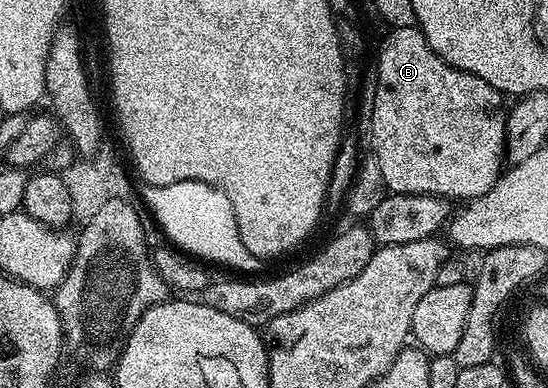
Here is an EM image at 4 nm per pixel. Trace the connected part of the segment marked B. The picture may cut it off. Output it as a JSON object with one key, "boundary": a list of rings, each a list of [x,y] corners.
{"boundary":[[[417,25],[395,26],[389,31],[390,35],[382,42],[382,47],[378,50],[378,75],[374,78],[374,107],[370,110],[370,147],[369,149],[376,156],[380,164],[380,173],[384,176],[384,184],[387,191],[392,194],[431,194],[441,198],[451,200],[469,200],[479,198],[488,192],[496,184],[504,170],[504,159],[506,156],[506,115],[507,111],[502,110],[504,95],[492,88],[488,80],[480,80],[472,72],[464,72],[460,68],[450,66],[428,44],[428,40],[422,35]]]}

